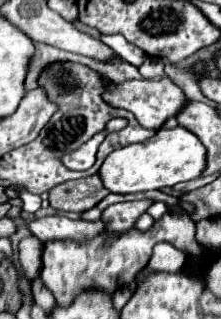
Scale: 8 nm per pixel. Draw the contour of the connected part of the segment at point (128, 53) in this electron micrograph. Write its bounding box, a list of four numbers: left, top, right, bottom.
[100,34,146,67]

